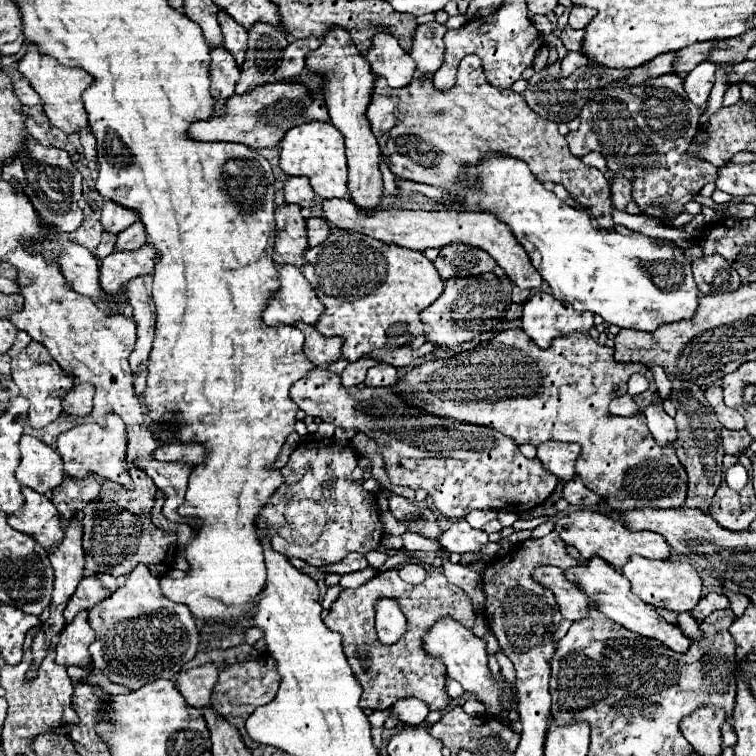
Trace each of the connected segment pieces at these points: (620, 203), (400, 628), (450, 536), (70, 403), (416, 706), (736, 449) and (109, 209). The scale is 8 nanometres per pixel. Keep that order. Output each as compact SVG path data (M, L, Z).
M615 174L611 178L611 192L613 192L613 206L617 210L625 210L631 202L631 182L623 174Z
M385 600L385 604L377 606L377 620L375 620L377 636L381 644L395 644L407 630L405 616L395 600Z
M457 520L441 534L439 542L447 552L467 554L467 552L479 552L481 546L485 546L489 540L483 530L471 528L467 520Z
M77 384L63 398L63 412L71 416L87 416L93 408L93 394L95 388L91 388L91 384Z
M417 698L399 700L391 708L391 716L397 716L399 722L405 724L405 726L419 726L419 724L423 724L423 720L425 720L427 714L429 714L427 704L421 702L421 700L417 700Z
M723 428L721 436L723 436L725 452L733 454L733 456L739 456L739 452L745 450L747 446L751 446L751 442L753 442L753 438L749 436L747 430L727 430L727 428Z
M105 202L101 210L101 224L103 224L103 230L109 234L119 234L127 230L135 220L137 220L137 214L133 210L123 208L115 202Z

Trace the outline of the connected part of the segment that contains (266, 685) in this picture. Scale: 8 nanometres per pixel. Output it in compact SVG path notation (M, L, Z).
M262 653L255 660L223 665L211 692L211 706L219 716L235 724L241 736L245 736L245 720L249 718L249 714L255 712L255 708L269 704L275 698L277 688L279 688L279 674L275 669L275 661L269 654Z

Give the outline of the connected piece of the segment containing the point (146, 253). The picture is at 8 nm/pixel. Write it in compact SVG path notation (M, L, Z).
M141 246L133 252L113 252L101 260L99 282L103 292L117 294L125 284L137 276L151 274L157 264L159 252L153 246Z

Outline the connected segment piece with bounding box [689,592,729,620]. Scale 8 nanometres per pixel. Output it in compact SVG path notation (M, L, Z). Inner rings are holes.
M711 592L711 594L707 594L705 598L701 598L699 604L697 604L689 614L691 614L695 620L703 620L703 618L707 618L713 610L721 610L721 608L729 608L727 596Z

